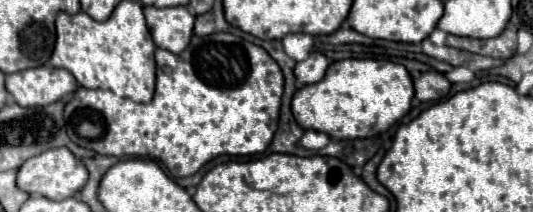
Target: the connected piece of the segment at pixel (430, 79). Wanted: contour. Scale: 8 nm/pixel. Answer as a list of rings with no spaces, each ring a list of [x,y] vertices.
[[[430,70],[430,72],[424,72],[418,80],[414,80],[414,90],[420,102],[438,102],[448,94],[450,82],[446,80],[444,74]]]

